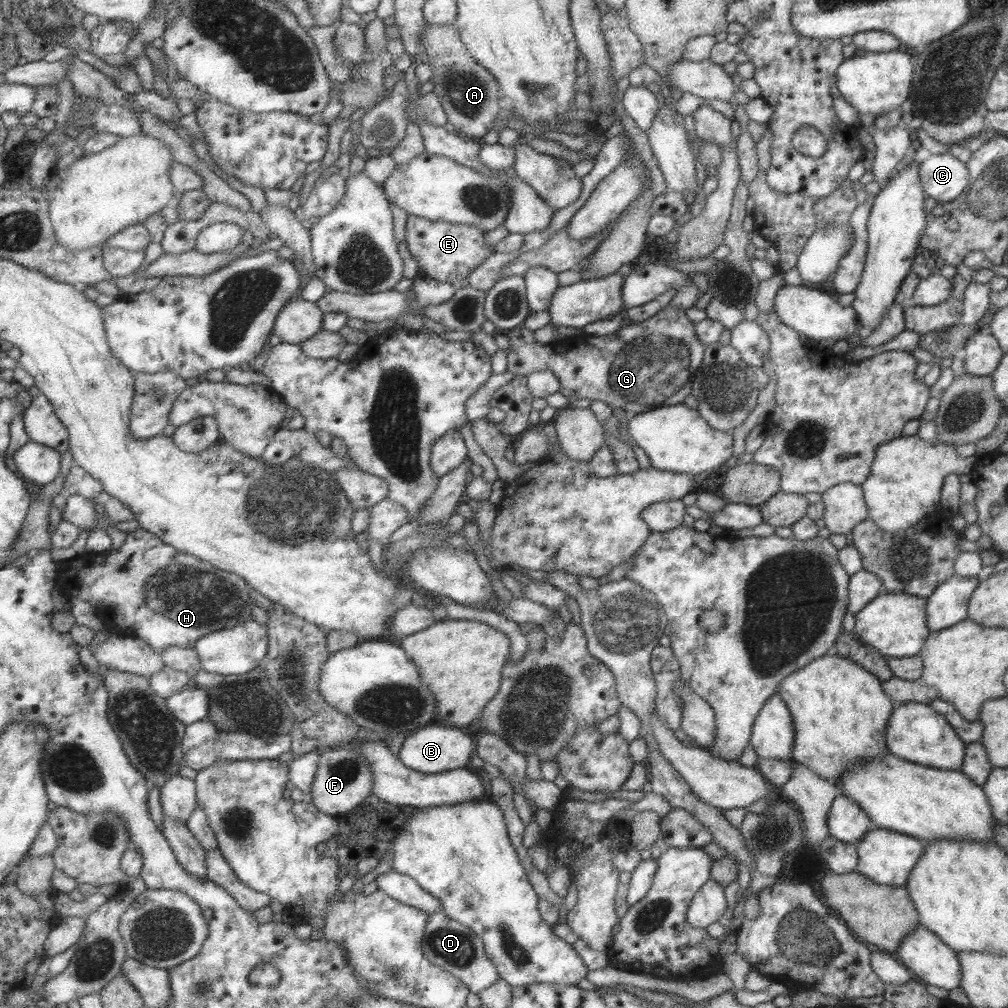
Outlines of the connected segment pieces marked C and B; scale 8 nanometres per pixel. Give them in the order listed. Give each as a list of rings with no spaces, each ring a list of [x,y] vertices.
[[[953,152],[923,154],[919,182],[926,197],[946,203],[955,200],[967,187],[968,168]]]
[[[427,725],[406,735],[396,756],[403,766],[424,772],[437,774],[438,772],[464,768],[474,754],[475,738],[461,732],[459,727],[445,727]]]

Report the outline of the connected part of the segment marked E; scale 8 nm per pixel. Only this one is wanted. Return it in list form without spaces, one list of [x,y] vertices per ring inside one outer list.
[[[407,215],[404,239],[417,268],[421,268],[422,273],[417,271],[418,276],[427,276],[437,282],[457,286],[494,251],[494,246],[486,243],[485,233],[482,228],[473,225]]]

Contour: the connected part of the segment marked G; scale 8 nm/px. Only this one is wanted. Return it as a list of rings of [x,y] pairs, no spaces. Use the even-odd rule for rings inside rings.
[[[661,308],[642,321],[622,326],[607,336],[593,336],[582,332],[547,344],[535,341],[531,330],[524,327],[501,331],[500,333],[510,342],[510,349],[506,350],[506,371],[514,375],[525,375],[543,369],[549,370],[559,381],[559,394],[569,400],[574,401],[578,398],[600,400],[607,408],[622,408],[628,415],[649,412],[649,409],[659,408],[661,405],[682,403],[685,396],[690,393],[690,375],[701,364],[707,344],[703,344],[695,336],[694,326],[685,317],[683,309]]]

